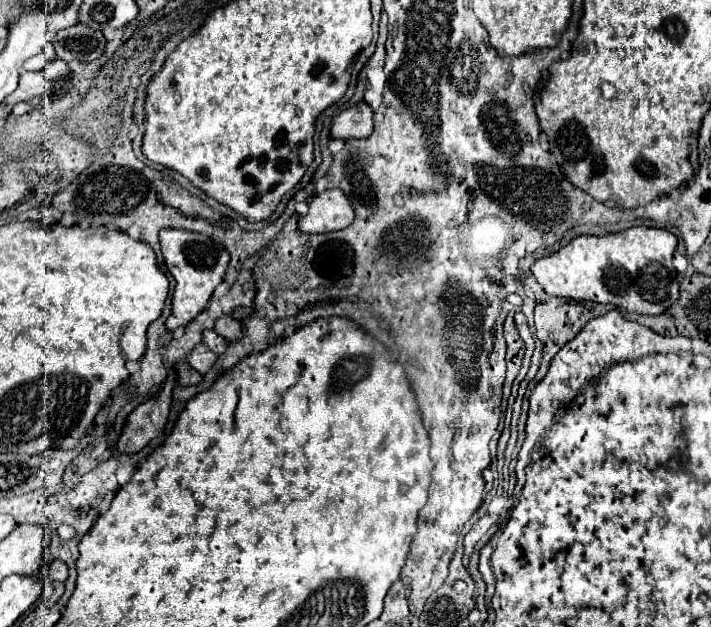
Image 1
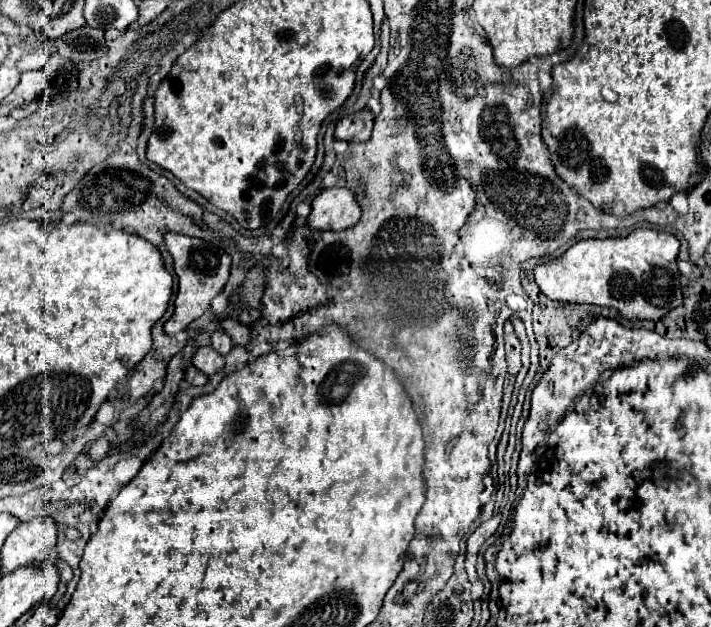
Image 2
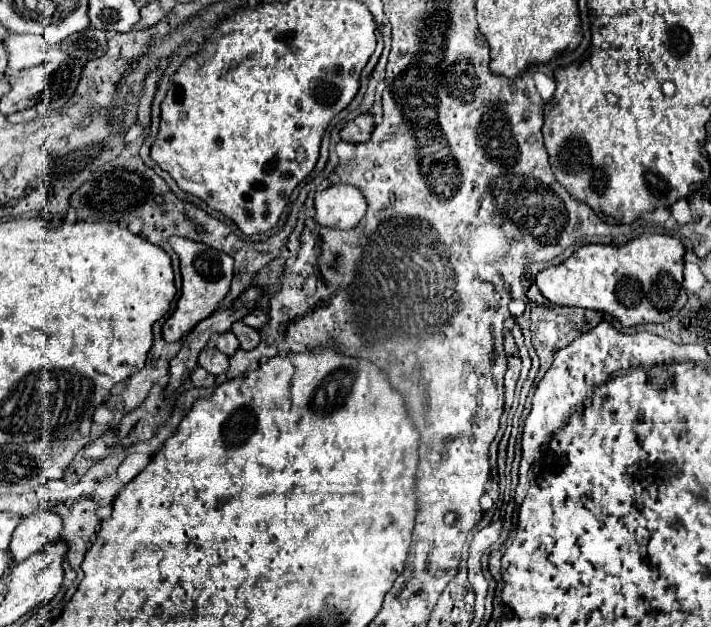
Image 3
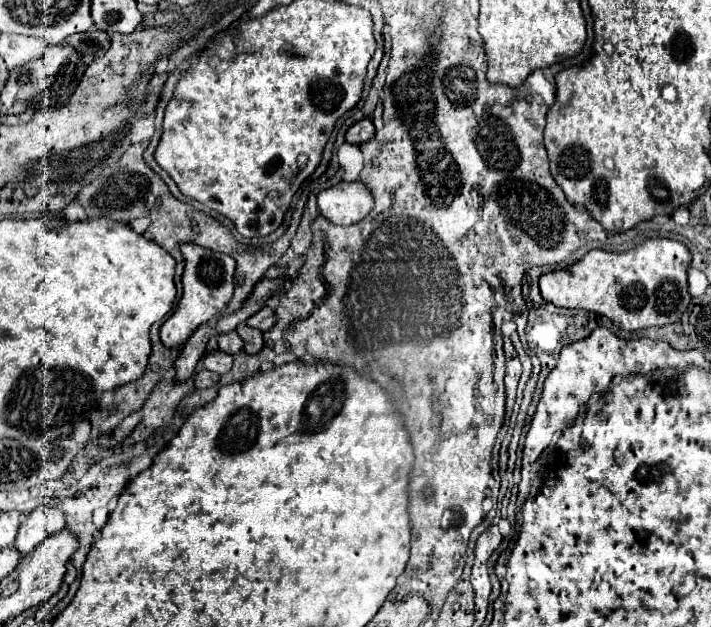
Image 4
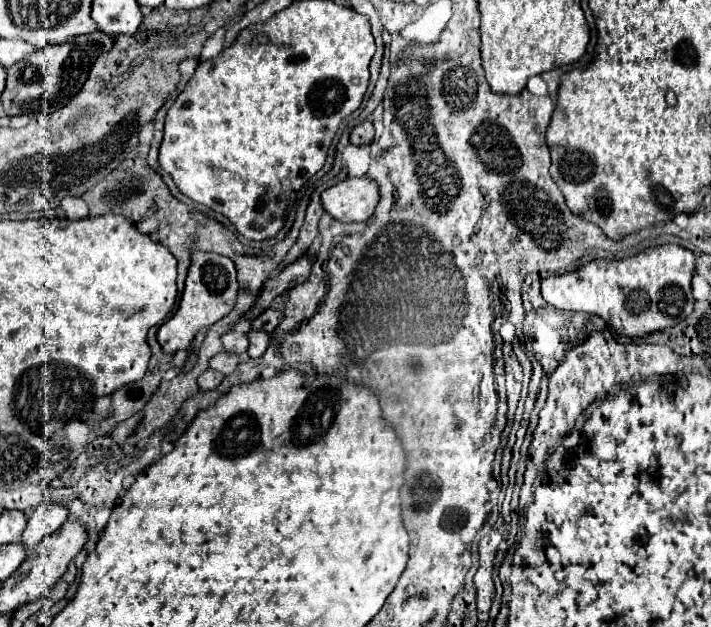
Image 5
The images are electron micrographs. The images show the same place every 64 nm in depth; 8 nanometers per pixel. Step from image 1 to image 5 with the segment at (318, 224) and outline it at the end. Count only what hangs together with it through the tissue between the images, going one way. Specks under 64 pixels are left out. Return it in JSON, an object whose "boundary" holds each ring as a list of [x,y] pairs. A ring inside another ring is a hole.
{"boundary":[[[368,176],[346,178],[320,194],[322,208],[338,222],[364,222],[378,204],[376,184]]]}

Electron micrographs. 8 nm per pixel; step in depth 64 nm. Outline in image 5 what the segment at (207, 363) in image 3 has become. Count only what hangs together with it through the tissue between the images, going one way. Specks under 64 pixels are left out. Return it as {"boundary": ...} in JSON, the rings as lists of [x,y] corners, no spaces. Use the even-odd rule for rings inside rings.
{"boundary":[[[218,352],[216,356],[212,356],[208,366],[220,374],[232,374],[238,366],[238,356],[230,352]]]}

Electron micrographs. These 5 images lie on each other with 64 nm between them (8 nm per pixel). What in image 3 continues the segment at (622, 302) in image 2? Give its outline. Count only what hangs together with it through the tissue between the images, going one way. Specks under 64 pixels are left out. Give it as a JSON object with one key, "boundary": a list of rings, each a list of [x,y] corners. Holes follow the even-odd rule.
{"boundary":[[[640,234],[622,246],[586,244],[566,262],[536,274],[540,292],[558,306],[580,306],[608,312],[624,326],[668,322],[684,304],[684,246],[676,236]]]}

